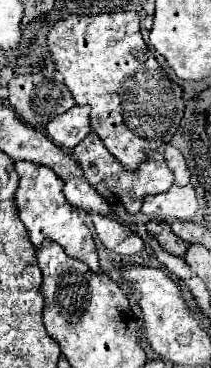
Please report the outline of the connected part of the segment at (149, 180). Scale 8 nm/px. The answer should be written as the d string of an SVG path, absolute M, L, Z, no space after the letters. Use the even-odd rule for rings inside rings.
M91 131L81 145L77 145L73 149L73 155L77 157L77 161L83 167L83 173L87 179L91 179L91 185L103 193L103 197L111 203L111 205L121 205L125 207L127 213L137 213L141 209L143 197L147 195L155 195L155 193L163 193L173 185L173 173L169 171L163 153L161 151L149 151L147 159L141 163L141 173L139 171L127 171L123 169L123 165L107 153L105 145L101 143L101 139L97 137L95 131Z

